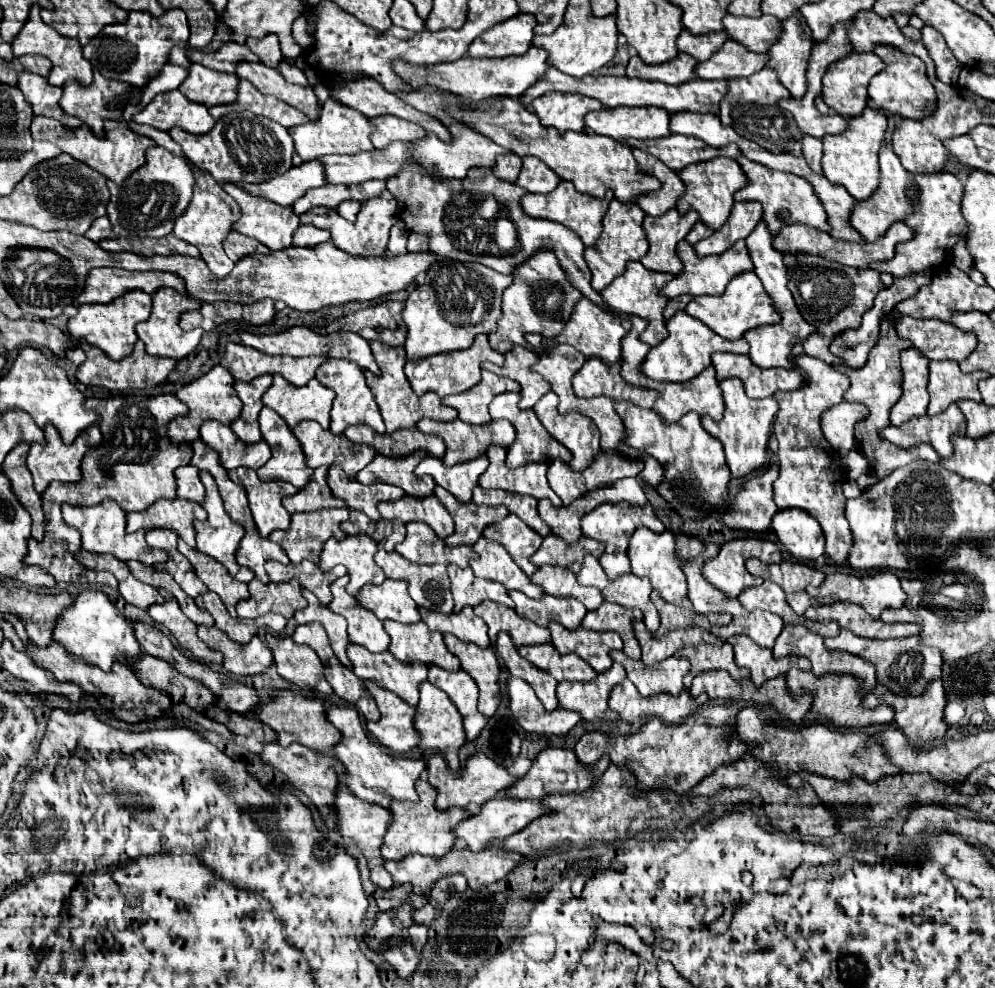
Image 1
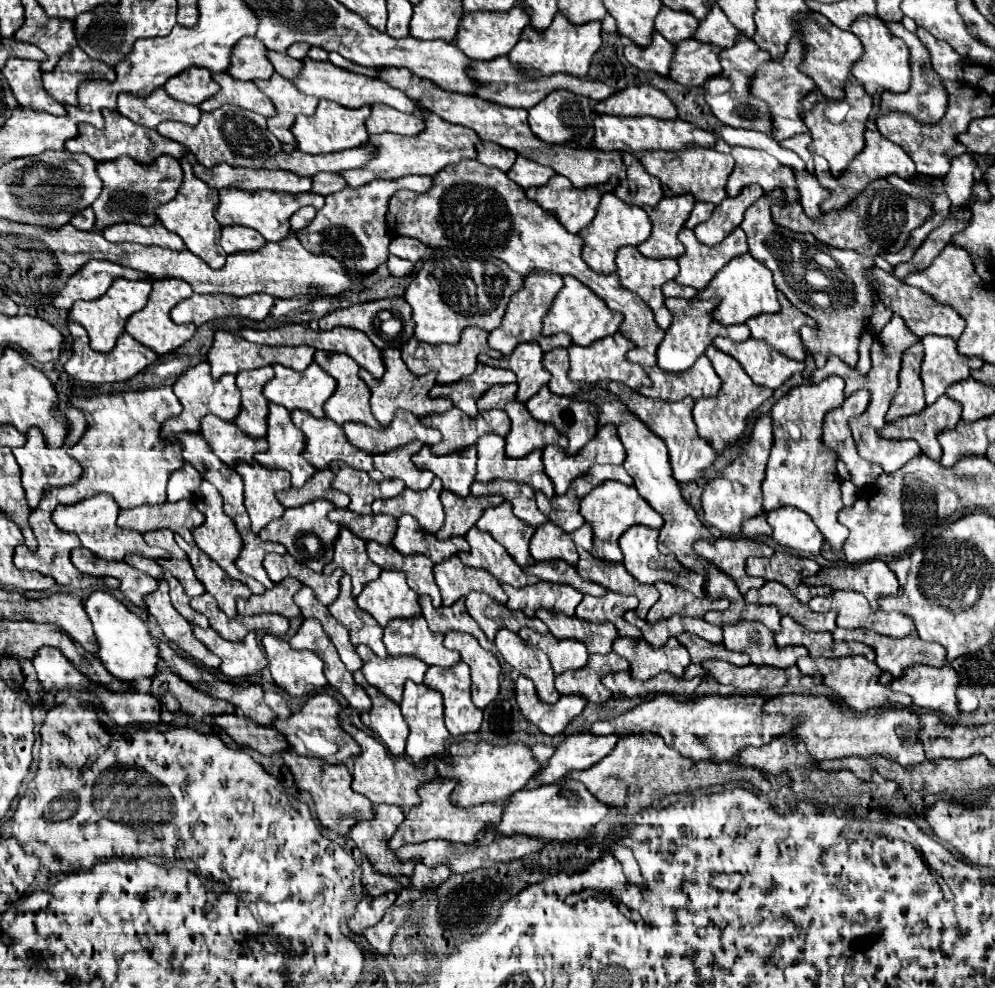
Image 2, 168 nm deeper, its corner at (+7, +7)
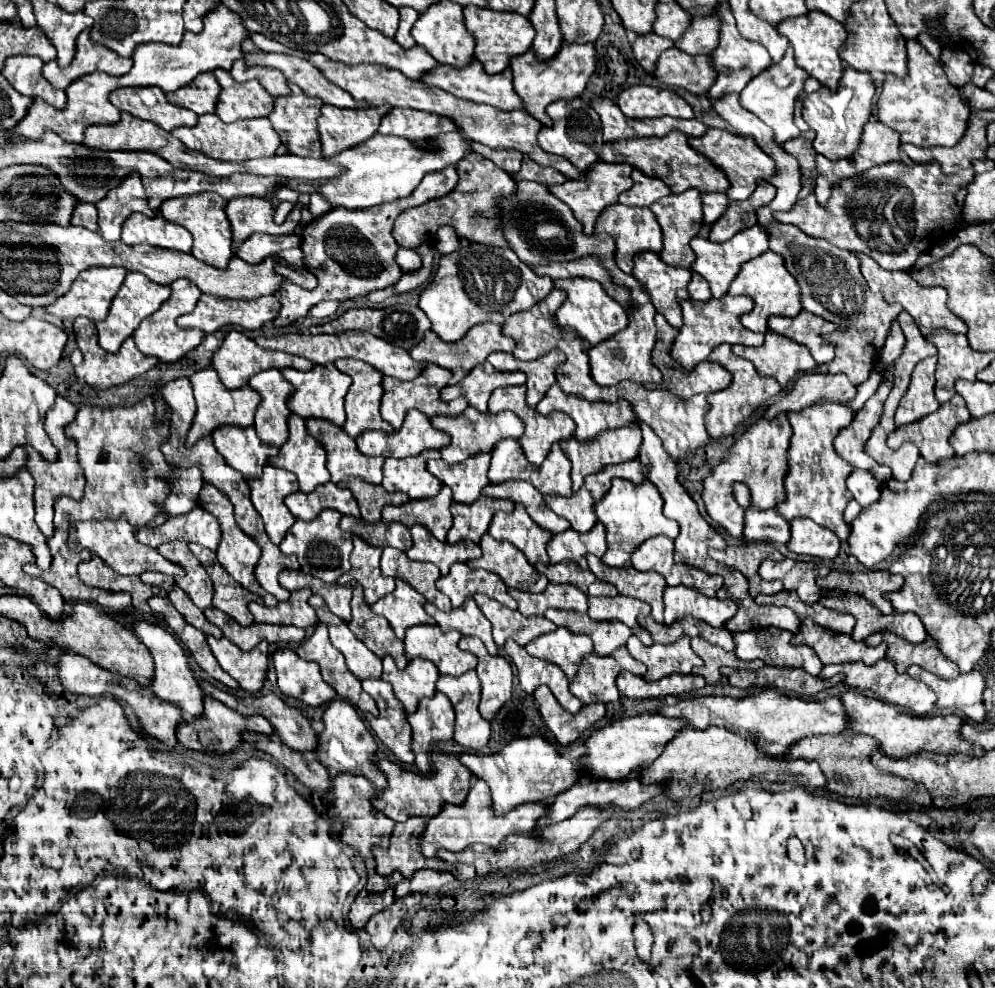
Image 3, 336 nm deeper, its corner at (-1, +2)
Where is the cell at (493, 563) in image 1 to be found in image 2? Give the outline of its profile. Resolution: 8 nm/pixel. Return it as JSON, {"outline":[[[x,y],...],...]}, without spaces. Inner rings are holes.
{"outline":[[[472,527],[472,531],[466,535],[466,541],[470,543],[470,551],[458,553],[464,565],[486,569],[500,583],[508,583],[512,587],[524,587],[524,585],[538,583],[538,577],[526,575],[514,563],[514,559],[508,555],[508,551],[490,537],[490,533],[484,533],[484,531]]]}

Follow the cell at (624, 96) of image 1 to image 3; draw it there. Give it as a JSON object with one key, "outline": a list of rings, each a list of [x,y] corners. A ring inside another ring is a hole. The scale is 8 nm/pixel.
{"outline":[[[472,60],[464,68],[436,66],[436,70],[428,70],[428,74],[424,74],[424,78],[420,78],[420,82],[428,84],[428,86],[442,88],[442,90],[446,90],[446,92],[450,92],[450,94],[454,94],[458,98],[472,100],[472,102],[478,102],[478,104],[490,104],[490,106],[500,108],[500,110],[522,110],[522,100],[518,98],[518,94],[512,88],[512,72],[508,68],[504,72],[500,72],[500,74],[490,76],[490,74],[486,74],[484,66],[478,60]],[[450,86],[454,86],[454,88],[450,88]]]}

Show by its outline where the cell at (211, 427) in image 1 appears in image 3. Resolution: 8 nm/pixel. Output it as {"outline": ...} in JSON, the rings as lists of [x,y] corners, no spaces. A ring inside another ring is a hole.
{"outline":[[[220,426],[214,434],[214,446],[218,448],[218,452],[224,456],[224,460],[238,472],[244,474],[244,478],[260,478],[262,474],[262,468],[266,466],[268,458],[278,454],[278,448],[276,446],[268,446],[264,444],[258,436],[256,436],[256,430],[254,426],[250,428],[238,428],[238,426]]]}

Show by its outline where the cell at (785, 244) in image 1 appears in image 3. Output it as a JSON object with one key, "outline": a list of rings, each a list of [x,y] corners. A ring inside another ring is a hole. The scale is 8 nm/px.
{"outline":[[[890,162],[884,166],[874,166],[870,170],[866,170],[864,174],[856,174],[852,178],[840,180],[838,184],[834,184],[832,188],[832,196],[828,198],[826,206],[820,206],[816,202],[814,194],[808,194],[804,200],[798,200],[794,204],[792,210],[788,212],[774,212],[774,218],[782,224],[794,224],[798,226],[804,234],[814,236],[814,238],[824,238],[828,242],[832,242],[838,248],[850,250],[850,252],[864,252],[868,256],[872,256],[882,268],[886,270],[908,270],[916,264],[916,258],[928,250],[930,246],[936,246],[944,236],[948,236],[950,232],[954,232],[956,228],[964,228],[966,222],[960,218],[962,208],[964,208],[964,198],[966,198],[966,188],[974,178],[974,170],[962,170],[960,174],[944,174],[940,170],[938,162],[928,162],[928,164],[914,164],[914,166],[906,166],[904,162]],[[860,210],[882,210],[884,222],[876,224],[872,222],[872,248],[868,248],[868,244],[858,236],[856,228],[854,228],[854,220],[862,220],[864,214],[860,214]]]}

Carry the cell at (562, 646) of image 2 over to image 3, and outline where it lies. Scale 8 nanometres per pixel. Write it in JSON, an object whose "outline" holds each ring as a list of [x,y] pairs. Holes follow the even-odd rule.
{"outline":[[[558,628],[552,634],[538,636],[534,642],[526,646],[526,650],[530,656],[560,666],[568,680],[574,680],[582,656],[592,652],[592,640],[584,634],[574,634],[566,628]]]}

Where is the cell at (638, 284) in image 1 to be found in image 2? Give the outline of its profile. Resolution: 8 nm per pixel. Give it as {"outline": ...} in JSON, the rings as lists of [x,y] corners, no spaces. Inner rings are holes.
{"outline":[[[624,247],[620,249],[620,253],[616,255],[616,273],[620,277],[620,285],[632,293],[636,293],[638,297],[642,297],[642,301],[652,309],[654,317],[656,317],[656,325],[660,325],[660,329],[668,329],[672,315],[668,313],[666,305],[664,305],[664,297],[662,297],[662,285],[670,279],[676,277],[678,273],[678,263],[674,259],[648,259],[642,257],[638,253],[636,247]]]}

